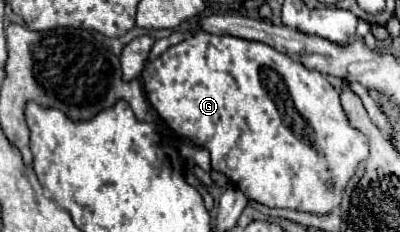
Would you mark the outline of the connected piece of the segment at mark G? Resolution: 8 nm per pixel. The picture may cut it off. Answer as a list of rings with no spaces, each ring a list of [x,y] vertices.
[[[197,32],[195,36],[165,50],[153,66],[153,76],[143,76],[143,78],[145,78],[145,92],[147,92],[149,102],[159,112],[159,116],[169,124],[169,128],[177,136],[189,136],[195,140],[195,144],[205,146],[211,154],[211,166],[215,170],[219,170],[227,178],[231,178],[231,182],[239,190],[243,190],[249,200],[255,200],[269,208],[293,208],[293,210],[305,210],[305,212],[317,212],[317,214],[331,212],[333,208],[337,208],[341,204],[343,188],[355,174],[359,162],[363,162],[367,158],[367,138],[363,138],[363,134],[359,134],[359,130],[349,126],[347,116],[343,114],[343,108],[339,104],[339,92],[329,84],[329,80],[319,72],[307,70],[303,64],[291,60],[287,54],[281,54],[263,42],[235,38],[235,36],[215,36],[209,32]]]

